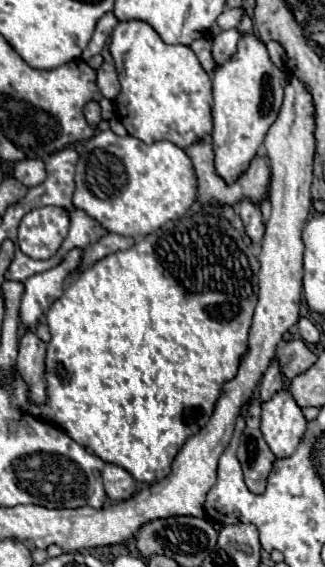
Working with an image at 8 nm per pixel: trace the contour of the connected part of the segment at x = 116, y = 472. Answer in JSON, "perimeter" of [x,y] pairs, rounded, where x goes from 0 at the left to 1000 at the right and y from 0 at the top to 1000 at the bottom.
{"perimeter":[[[326,817],[314,831],[314,845],[320,845],[320,862],[332,877],[351,884],[400,880],[418,862],[412,841],[394,831],[382,831],[369,820],[351,820],[351,817]]]}

